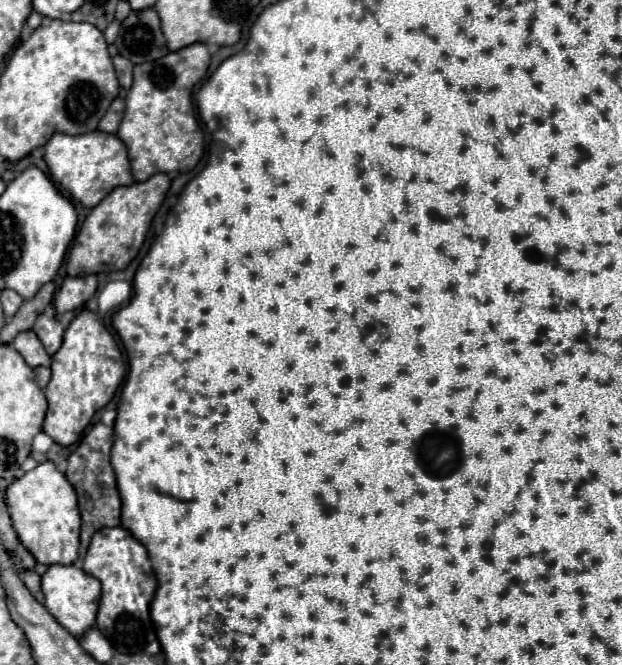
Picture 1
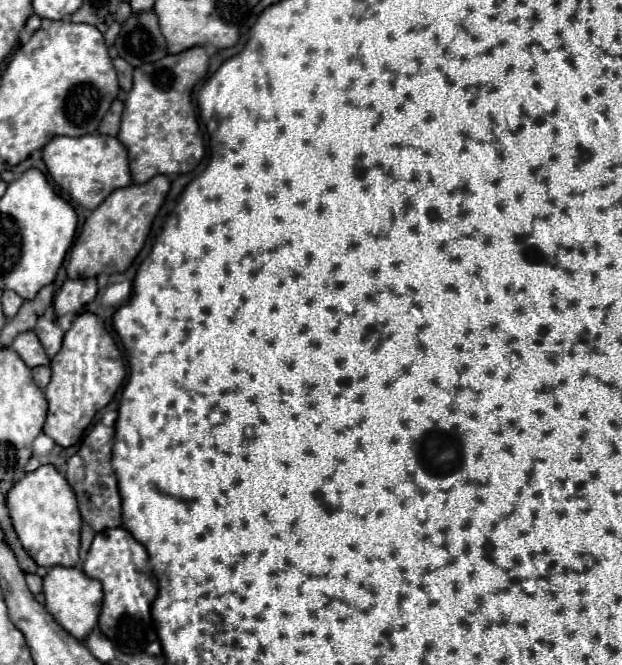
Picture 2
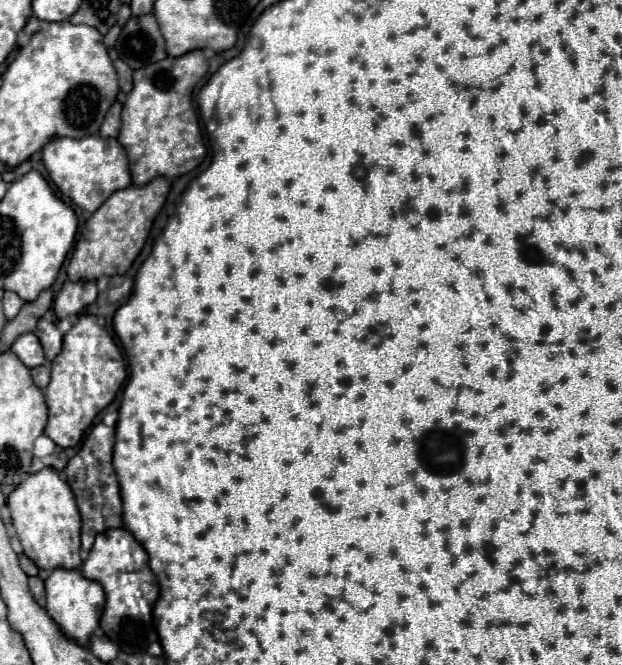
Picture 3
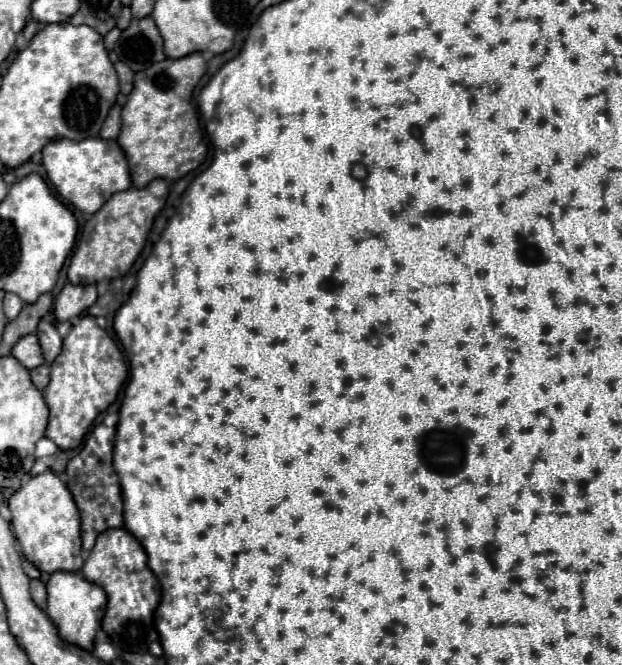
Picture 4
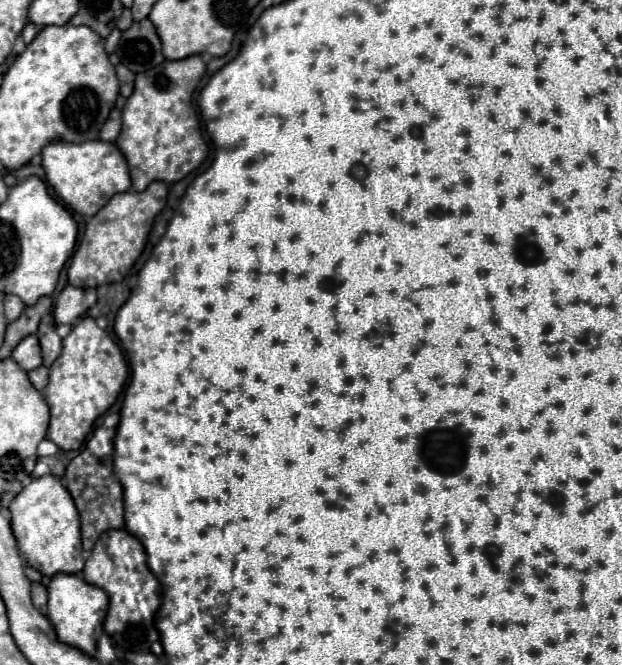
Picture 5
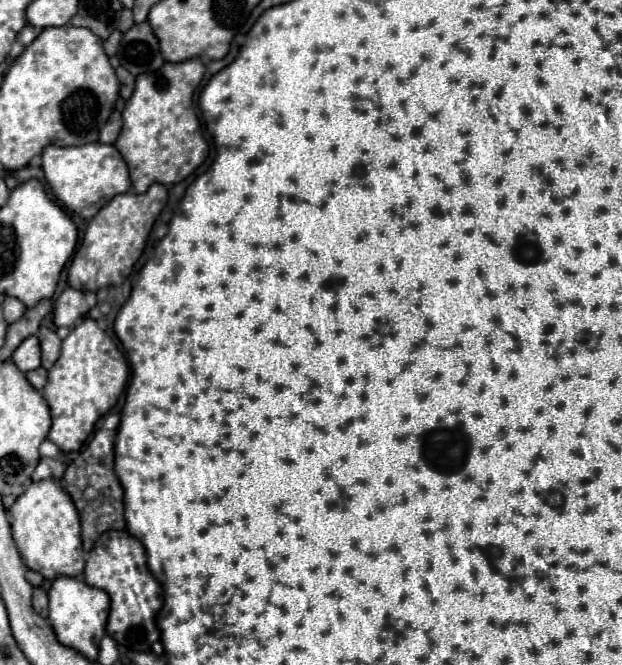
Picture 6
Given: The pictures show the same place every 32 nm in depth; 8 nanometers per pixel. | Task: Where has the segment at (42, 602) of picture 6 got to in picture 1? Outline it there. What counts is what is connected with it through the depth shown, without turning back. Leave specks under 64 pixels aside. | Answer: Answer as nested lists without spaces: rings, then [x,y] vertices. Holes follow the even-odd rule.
[[[24,570],[24,572],[22,572],[22,580],[24,580],[26,588],[32,592],[32,596],[34,596],[38,602],[42,602],[44,596],[42,596],[42,588],[40,588],[40,576],[38,576],[36,572]]]

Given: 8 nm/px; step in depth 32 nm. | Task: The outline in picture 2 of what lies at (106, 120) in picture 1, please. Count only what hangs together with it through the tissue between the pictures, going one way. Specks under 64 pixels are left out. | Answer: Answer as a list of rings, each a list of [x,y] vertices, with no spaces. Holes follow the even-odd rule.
[[[114,100],[108,114],[104,116],[102,124],[100,124],[100,134],[106,136],[116,136],[116,132],[120,130],[120,120],[122,120],[122,108],[124,104],[120,100]]]

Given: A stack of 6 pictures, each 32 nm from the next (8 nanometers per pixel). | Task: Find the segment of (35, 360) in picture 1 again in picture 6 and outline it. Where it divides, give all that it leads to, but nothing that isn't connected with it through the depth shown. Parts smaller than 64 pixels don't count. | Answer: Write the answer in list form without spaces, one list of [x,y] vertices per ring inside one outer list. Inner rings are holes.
[[[30,336],[28,340],[24,340],[20,344],[20,348],[16,348],[16,352],[12,354],[12,362],[22,370],[22,372],[30,372],[40,368],[40,344],[36,336]]]

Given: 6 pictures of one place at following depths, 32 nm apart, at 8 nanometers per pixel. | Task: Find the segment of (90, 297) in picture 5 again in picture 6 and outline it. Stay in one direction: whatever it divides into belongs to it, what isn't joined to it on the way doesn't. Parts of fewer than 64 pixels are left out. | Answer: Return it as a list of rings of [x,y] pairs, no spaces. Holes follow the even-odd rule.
[[[66,288],[54,306],[54,324],[74,328],[74,324],[84,318],[90,308],[96,306],[96,294],[94,292],[82,292],[74,288]]]

